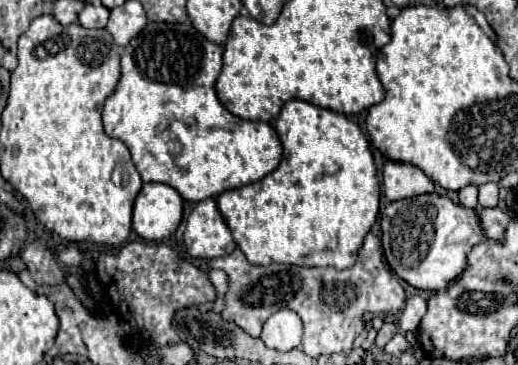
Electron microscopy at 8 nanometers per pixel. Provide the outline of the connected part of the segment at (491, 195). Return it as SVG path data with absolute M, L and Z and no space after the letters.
M488 182L488 184L482 184L480 186L480 192L478 192L478 202L480 206L484 208L492 208L492 206L498 206L498 184L494 182Z

